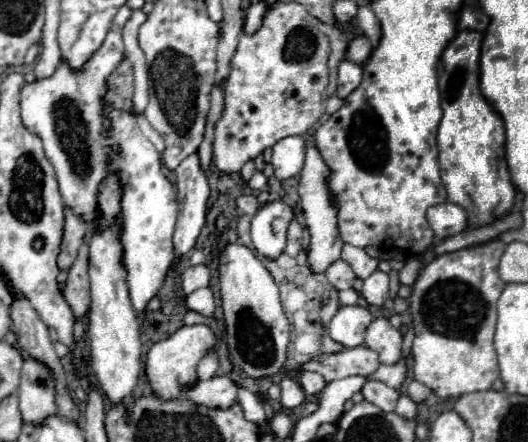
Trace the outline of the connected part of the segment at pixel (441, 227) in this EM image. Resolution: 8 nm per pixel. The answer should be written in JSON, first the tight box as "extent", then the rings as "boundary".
{"extent":[427,202,467,240],"boundary":[[[451,202],[431,206],[427,210],[427,222],[439,240],[455,236],[467,228],[467,214],[463,208]]]}

